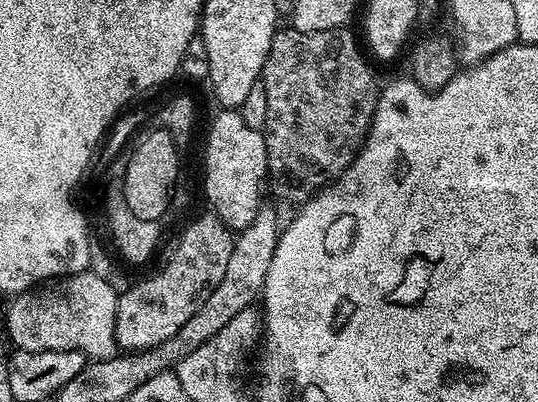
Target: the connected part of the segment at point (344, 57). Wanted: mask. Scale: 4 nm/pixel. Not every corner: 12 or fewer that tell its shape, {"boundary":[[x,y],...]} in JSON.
{"boundary":[[350,30],[272,38],[266,167],[309,200],[357,158],[380,83]]}

